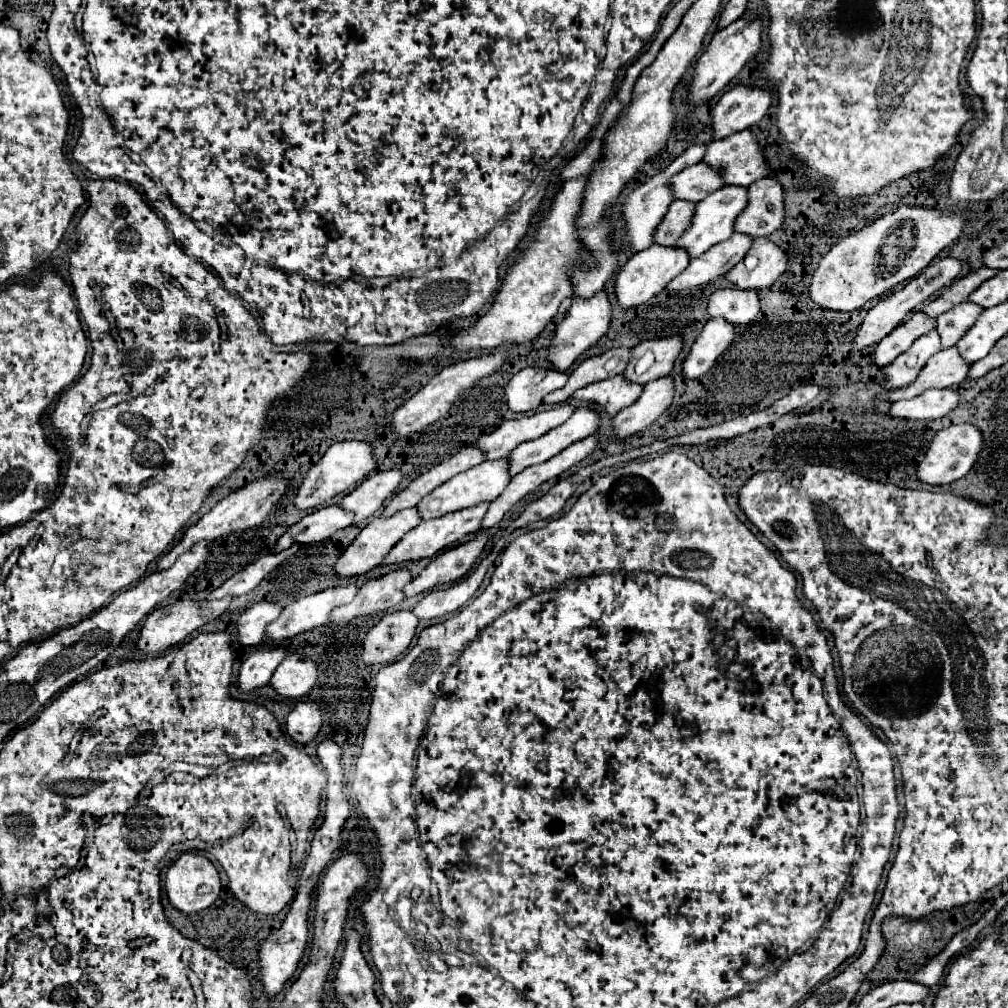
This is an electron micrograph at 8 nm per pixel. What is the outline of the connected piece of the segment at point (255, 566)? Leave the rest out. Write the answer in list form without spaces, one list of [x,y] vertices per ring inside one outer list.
[[[293,543],[293,545],[291,545],[289,549],[285,549],[285,551],[279,551],[279,553],[271,551],[271,553],[261,555],[257,561],[245,565],[241,571],[237,571],[233,577],[229,577],[219,589],[215,589],[215,591],[211,593],[211,599],[221,599],[221,597],[225,597],[225,595],[245,595],[245,593],[249,593],[251,589],[255,589],[255,587],[261,583],[261,579],[263,579],[269,571],[273,571],[273,569],[275,569],[279,563],[283,563],[287,557],[295,555],[297,549],[299,549],[299,545]]]

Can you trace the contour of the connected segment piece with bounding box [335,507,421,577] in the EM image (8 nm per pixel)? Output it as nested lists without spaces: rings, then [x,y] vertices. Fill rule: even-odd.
[[[417,507],[411,509],[401,509],[391,517],[375,517],[371,523],[367,523],[361,533],[355,537],[355,541],[343,551],[343,555],[339,557],[339,561],[335,563],[335,571],[343,577],[353,577],[353,575],[363,575],[367,573],[371,567],[379,565],[387,553],[397,545],[397,541],[409,531],[413,529],[417,523],[421,523],[421,515]]]

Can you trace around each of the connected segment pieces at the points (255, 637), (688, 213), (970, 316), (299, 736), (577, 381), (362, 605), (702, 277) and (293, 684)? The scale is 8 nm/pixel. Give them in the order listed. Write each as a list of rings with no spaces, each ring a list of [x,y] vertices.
[[[261,601],[249,607],[235,623],[237,643],[247,647],[247,645],[257,645],[259,641],[263,641],[269,621],[275,621],[281,615],[281,611],[283,611],[281,605],[269,603],[269,601]]]
[[[685,199],[673,201],[667,215],[665,215],[665,219],[657,227],[655,243],[659,243],[659,245],[675,245],[679,241],[679,237],[691,227],[695,207],[697,207],[697,203],[693,203],[693,201],[685,201]]]
[[[965,301],[961,305],[957,305],[955,309],[949,309],[949,313],[943,313],[941,317],[937,317],[937,331],[941,335],[941,345],[943,347],[953,347],[957,345],[957,341],[971,329],[971,325],[979,319],[983,307],[973,303],[973,301]]]
[[[299,701],[295,705],[295,709],[289,713],[287,723],[285,723],[285,731],[287,735],[291,735],[297,743],[309,743],[315,739],[315,735],[321,729],[321,709],[317,703],[313,701]]]
[[[617,347],[617,349],[607,349],[601,355],[589,357],[583,363],[577,365],[577,369],[571,373],[569,381],[565,387],[551,391],[543,403],[547,405],[555,405],[555,403],[563,403],[567,401],[577,389],[593,383],[593,381],[601,381],[607,377],[613,377],[617,373],[623,373],[627,363],[631,359],[631,349],[629,347]]]
[[[399,567],[391,573],[367,579],[351,603],[333,609],[329,623],[345,625],[359,615],[375,615],[379,611],[387,611],[395,607],[397,603],[405,599],[403,589],[411,581],[413,581],[413,575],[405,567]]]
[[[733,233],[729,241],[713,245],[709,251],[705,251],[701,257],[693,259],[683,273],[679,273],[667,287],[681,291],[687,287],[697,287],[703,283],[709,283],[717,279],[719,275],[725,275],[729,269],[733,269],[749,251],[755,237],[747,237],[745,233]]]
[[[297,653],[287,655],[281,665],[275,669],[271,677],[273,689],[289,699],[303,697],[317,681],[319,671],[317,663],[309,659],[301,659]]]

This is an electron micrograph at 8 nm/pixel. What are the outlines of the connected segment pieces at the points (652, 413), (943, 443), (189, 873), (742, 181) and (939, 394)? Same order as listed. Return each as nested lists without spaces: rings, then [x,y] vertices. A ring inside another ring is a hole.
[[[671,375],[649,381],[643,389],[643,395],[633,405],[621,409],[615,415],[613,427],[617,439],[625,439],[649,427],[657,417],[663,415],[663,411],[671,407],[673,397],[675,397],[675,379]]]
[[[971,423],[953,425],[949,429],[943,429],[943,431],[939,431],[933,437],[927,455],[921,461],[921,467],[917,469],[917,477],[921,481],[929,483],[929,485],[947,485],[947,483],[953,483],[953,481],[965,477],[971,471],[971,467],[979,459],[979,453],[983,451],[983,445],[985,445],[983,431],[977,429]]]
[[[185,853],[169,867],[165,889],[175,909],[195,913],[215,903],[221,893],[221,877],[207,857]]]
[[[751,129],[737,131],[719,141],[711,141],[703,161],[721,169],[727,185],[733,183],[749,187],[753,181],[767,177],[771,171]]]
[[[931,389],[911,401],[897,401],[891,405],[889,415],[903,417],[903,419],[941,419],[953,409],[957,409],[961,397],[955,389]]]

